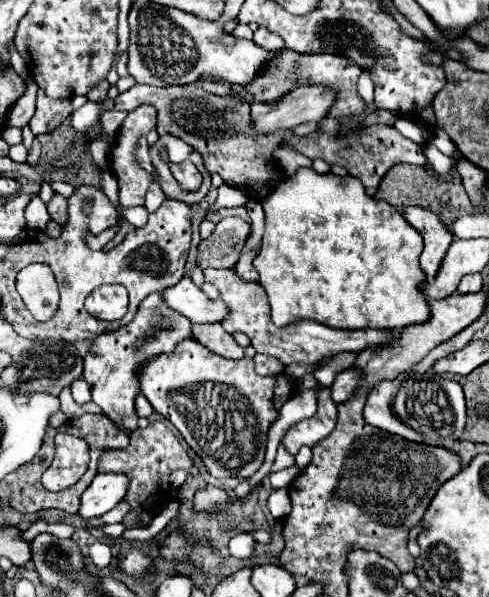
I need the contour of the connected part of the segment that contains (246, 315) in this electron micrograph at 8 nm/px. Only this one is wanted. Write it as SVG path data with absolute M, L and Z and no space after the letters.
M206 268L204 278L206 282L212 282L220 290L222 300L230 306L230 316L224 320L224 330L228 334L244 332L250 338L256 352L274 356L286 366L294 362L320 364L322 360L332 358L340 352L358 354L366 348L384 348L400 338L398 330L336 330L312 320L302 320L302 324L292 324L290 328L278 328L270 318L270 304L260 284L244 282L232 270L216 270L216 268Z

